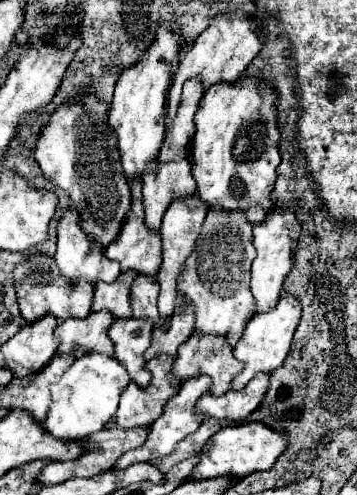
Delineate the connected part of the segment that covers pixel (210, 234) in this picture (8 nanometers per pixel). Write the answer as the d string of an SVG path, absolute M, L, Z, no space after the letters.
M211 207L207 211L197 247L185 271L181 271L179 291L183 291L193 303L197 313L197 331L209 335L223 335L229 345L235 347L247 321L253 317L253 293L249 291L249 271L255 259L255 247L251 241L251 223L243 211L225 211L223 207Z

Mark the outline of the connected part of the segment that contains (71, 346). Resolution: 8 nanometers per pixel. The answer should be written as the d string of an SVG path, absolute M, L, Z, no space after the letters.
M97 311L85 319L59 321L55 329L55 335L61 341L57 353L71 353L73 357L81 357L91 351L113 355L113 341L107 335L111 323L113 315L109 315L109 311Z

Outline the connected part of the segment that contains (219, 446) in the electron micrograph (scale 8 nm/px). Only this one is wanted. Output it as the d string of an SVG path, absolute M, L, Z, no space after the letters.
M257 421L223 427L203 447L201 461L193 469L189 479L213 479L213 477L221 477L221 475L233 475L233 477L241 479L255 471L269 471L273 467L273 463L277 461L277 457L285 451L285 447L287 447L287 439L281 433L277 433L271 427L265 427L263 423L257 423Z

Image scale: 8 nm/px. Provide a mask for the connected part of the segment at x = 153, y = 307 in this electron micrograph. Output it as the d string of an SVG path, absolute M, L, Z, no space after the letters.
M137 275L133 287L131 287L131 307L133 317L149 317L155 325L161 325L161 317L157 311L157 295L159 295L159 283L155 279L145 279L145 275Z

